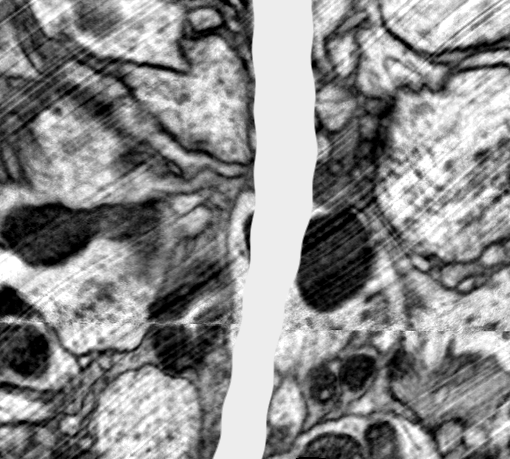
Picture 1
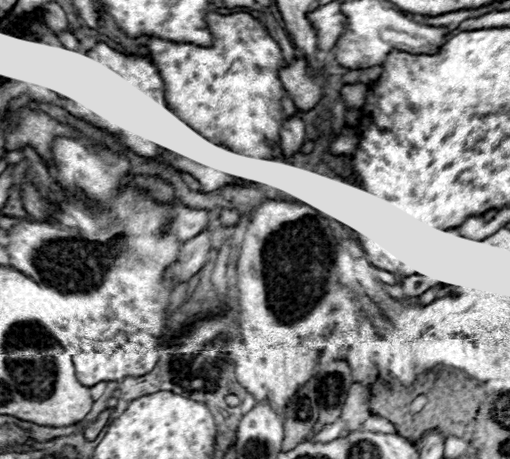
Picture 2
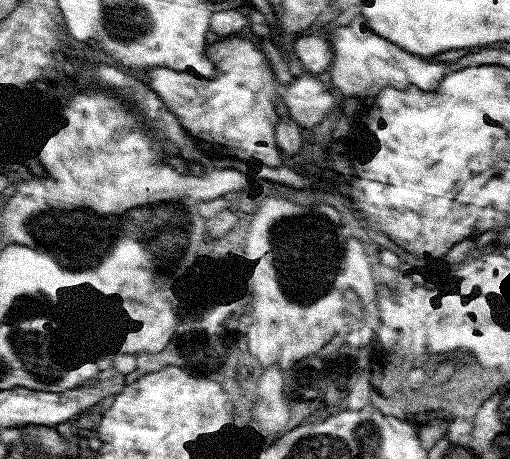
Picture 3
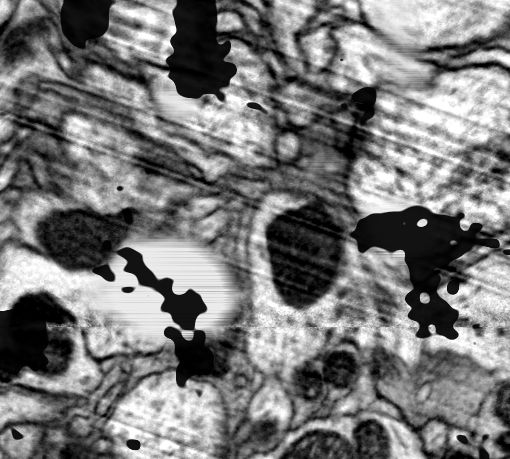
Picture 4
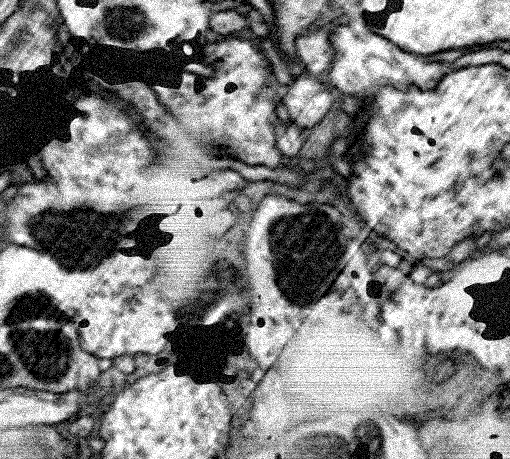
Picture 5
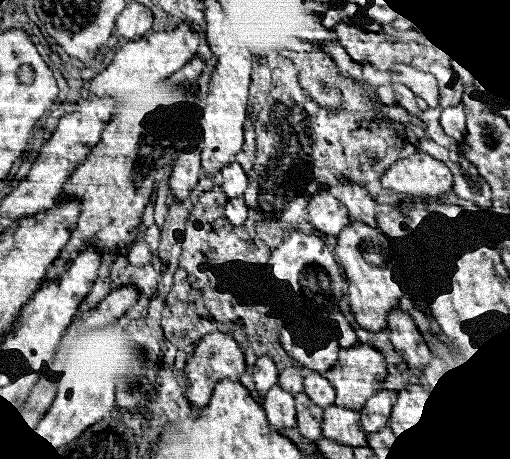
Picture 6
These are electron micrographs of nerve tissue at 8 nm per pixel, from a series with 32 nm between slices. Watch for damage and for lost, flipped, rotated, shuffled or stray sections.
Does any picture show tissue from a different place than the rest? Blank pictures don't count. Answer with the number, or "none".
6

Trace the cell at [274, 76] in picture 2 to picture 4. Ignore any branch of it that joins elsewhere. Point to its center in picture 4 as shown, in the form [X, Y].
[230, 111]

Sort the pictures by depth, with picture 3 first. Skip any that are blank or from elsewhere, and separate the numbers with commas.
3, 5, 1, 4, 2

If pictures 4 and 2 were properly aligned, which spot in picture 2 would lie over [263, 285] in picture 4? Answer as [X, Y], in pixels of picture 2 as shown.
[253, 309]

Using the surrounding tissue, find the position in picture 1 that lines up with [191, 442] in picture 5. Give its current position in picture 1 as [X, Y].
[166, 438]

